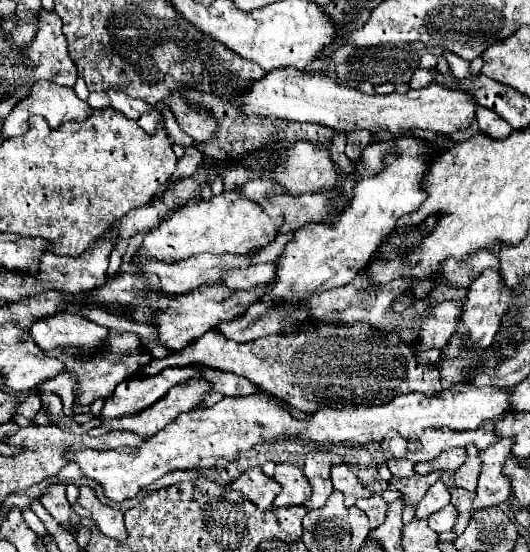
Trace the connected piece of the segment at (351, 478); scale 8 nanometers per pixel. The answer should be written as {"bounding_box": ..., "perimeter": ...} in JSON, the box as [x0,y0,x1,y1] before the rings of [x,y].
{"bounding_box":[331,464,371,506],"perimeter":[[[337,464],[331,468],[331,482],[335,490],[345,494],[345,506],[353,506],[359,498],[371,498],[371,490],[351,472],[347,464]]]}

